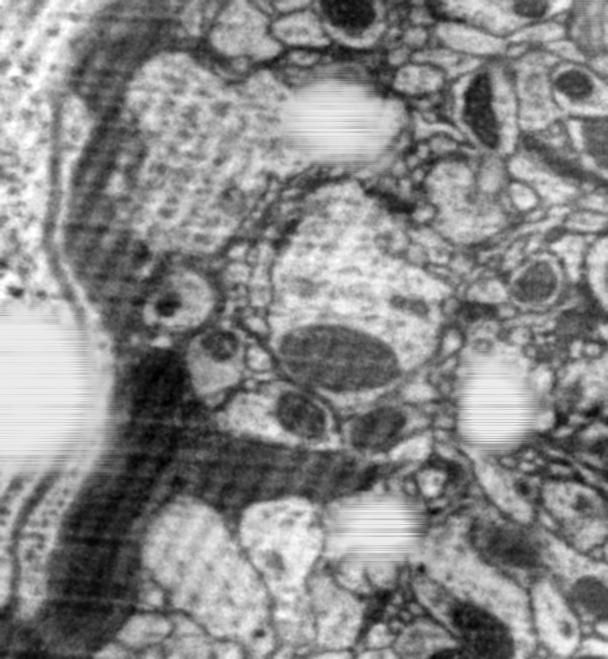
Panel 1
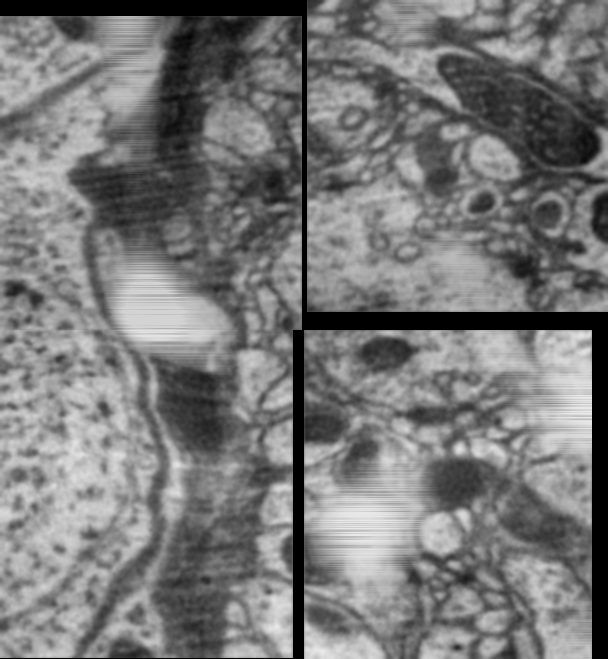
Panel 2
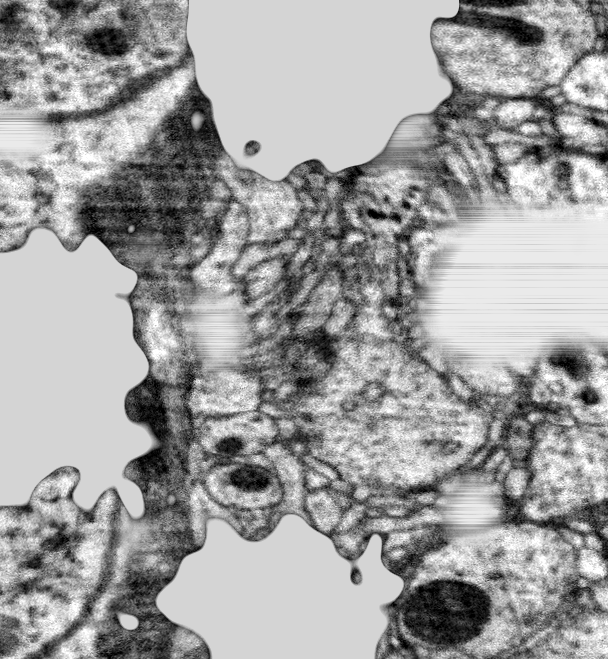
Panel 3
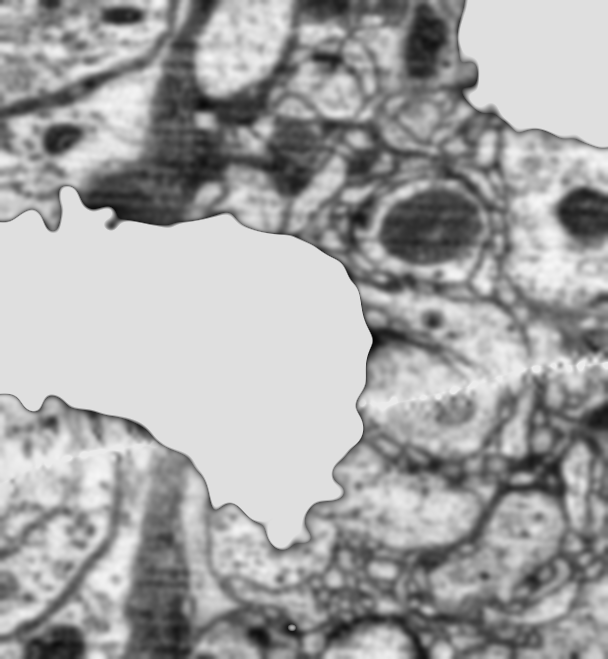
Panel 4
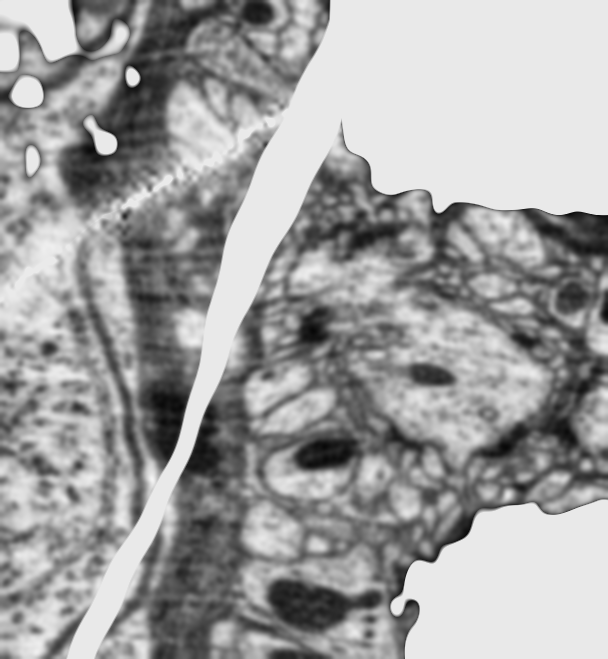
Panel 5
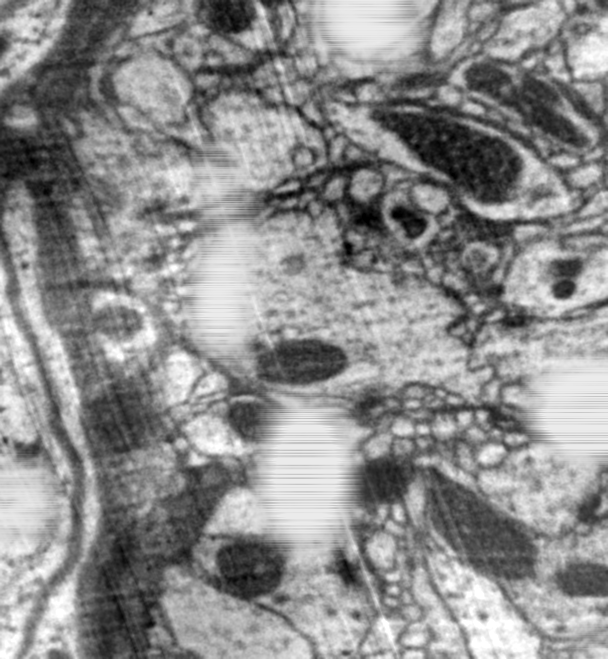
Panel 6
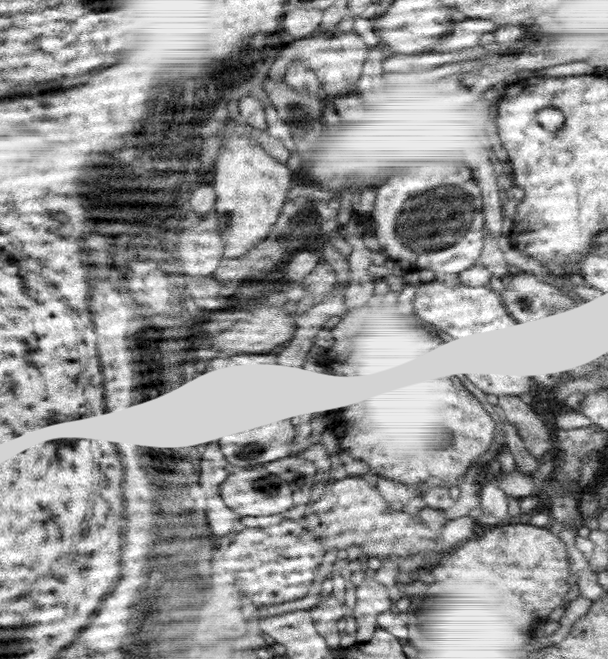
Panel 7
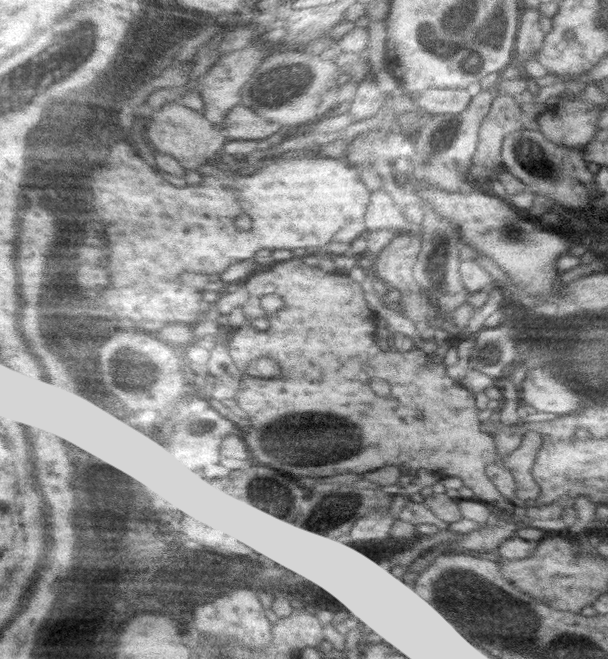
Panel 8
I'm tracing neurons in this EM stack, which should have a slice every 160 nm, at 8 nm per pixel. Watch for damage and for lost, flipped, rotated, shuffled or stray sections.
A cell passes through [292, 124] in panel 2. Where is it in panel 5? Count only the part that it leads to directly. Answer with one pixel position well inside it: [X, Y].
[342, 161]

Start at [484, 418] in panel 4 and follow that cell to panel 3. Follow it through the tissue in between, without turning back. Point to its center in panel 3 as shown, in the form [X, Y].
[418, 436]

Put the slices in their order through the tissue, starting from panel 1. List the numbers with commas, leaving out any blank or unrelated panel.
1, 8, 6, 2, 5, 3, 7, 4

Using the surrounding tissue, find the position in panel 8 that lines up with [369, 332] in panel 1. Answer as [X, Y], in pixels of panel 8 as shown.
[335, 414]

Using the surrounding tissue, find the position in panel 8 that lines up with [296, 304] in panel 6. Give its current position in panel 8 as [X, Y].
[327, 372]

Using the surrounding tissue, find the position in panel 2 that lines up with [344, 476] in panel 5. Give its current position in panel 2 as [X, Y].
[335, 443]

